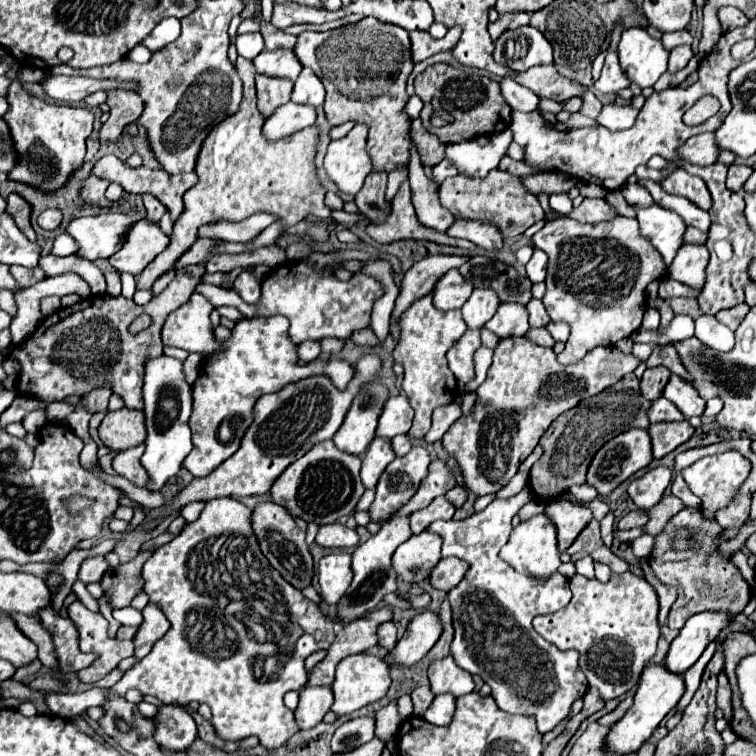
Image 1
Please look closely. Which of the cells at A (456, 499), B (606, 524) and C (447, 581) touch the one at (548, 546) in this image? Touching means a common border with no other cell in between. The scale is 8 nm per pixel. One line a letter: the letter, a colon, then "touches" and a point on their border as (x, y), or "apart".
A: apart
B: apart
C: apart

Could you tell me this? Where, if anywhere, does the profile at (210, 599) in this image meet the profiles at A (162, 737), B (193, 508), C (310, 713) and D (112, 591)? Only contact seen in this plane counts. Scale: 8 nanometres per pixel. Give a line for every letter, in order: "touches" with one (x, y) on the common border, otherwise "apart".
A: touches (174, 704)
B: touches (199, 514)
C: touches (295, 719)
D: touches (141, 570)

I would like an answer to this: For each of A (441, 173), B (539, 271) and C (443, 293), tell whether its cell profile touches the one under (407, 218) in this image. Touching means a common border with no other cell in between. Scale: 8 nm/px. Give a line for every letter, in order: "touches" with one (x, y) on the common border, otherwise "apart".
A: apart
B: apart
C: apart

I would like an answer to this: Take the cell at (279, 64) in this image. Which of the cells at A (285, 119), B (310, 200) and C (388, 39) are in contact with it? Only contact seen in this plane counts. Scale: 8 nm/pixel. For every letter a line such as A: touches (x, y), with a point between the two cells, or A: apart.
A: apart
B: touches (254, 67)
C: touches (297, 58)

